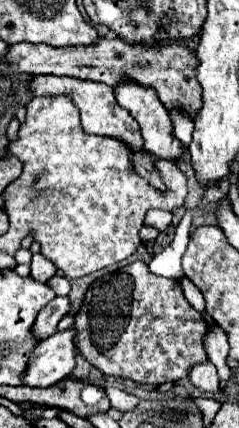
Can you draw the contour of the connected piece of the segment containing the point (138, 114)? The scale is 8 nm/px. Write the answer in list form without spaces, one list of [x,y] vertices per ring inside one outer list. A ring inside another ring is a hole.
[[[121,83],[121,87],[115,87],[115,99],[139,123],[141,133],[143,133],[143,139],[145,139],[145,149],[149,153],[153,153],[157,159],[169,159],[169,161],[175,161],[175,163],[185,155],[183,143],[173,133],[171,117],[165,111],[165,107],[161,107],[161,101],[157,99],[155,91],[149,91],[147,87],[145,89],[143,87],[137,87],[135,83]]]

